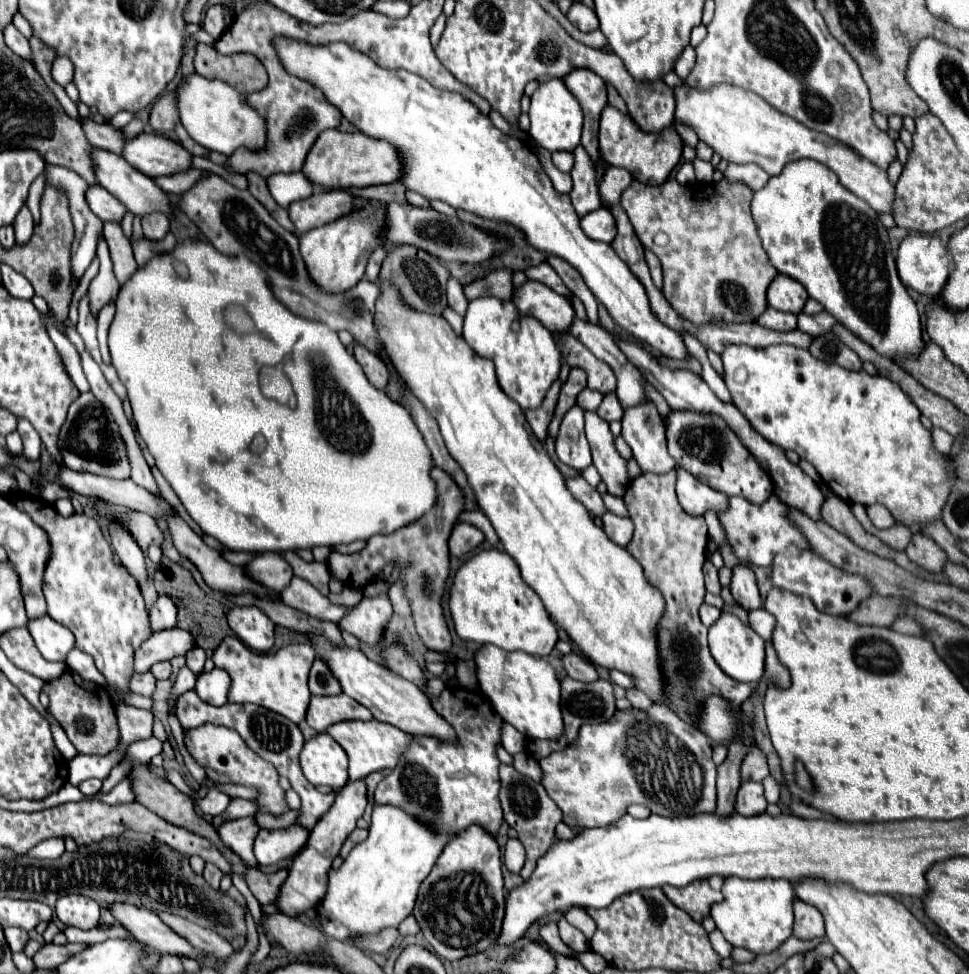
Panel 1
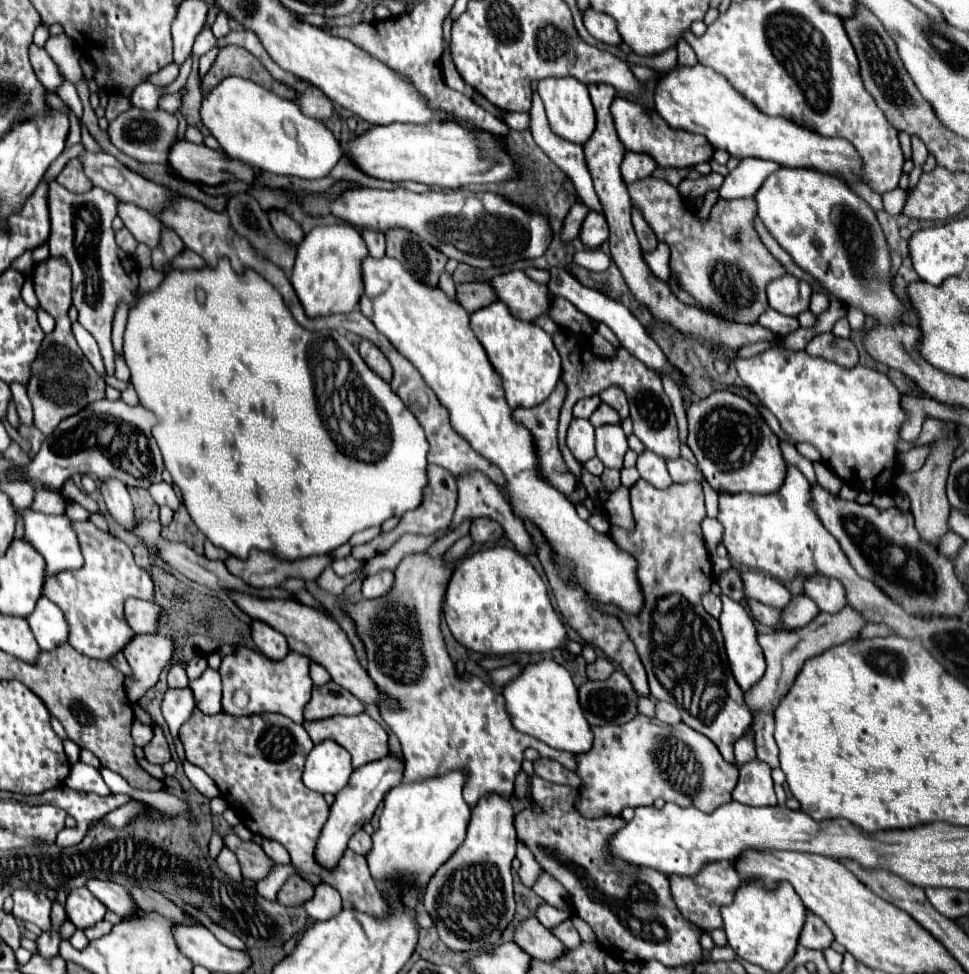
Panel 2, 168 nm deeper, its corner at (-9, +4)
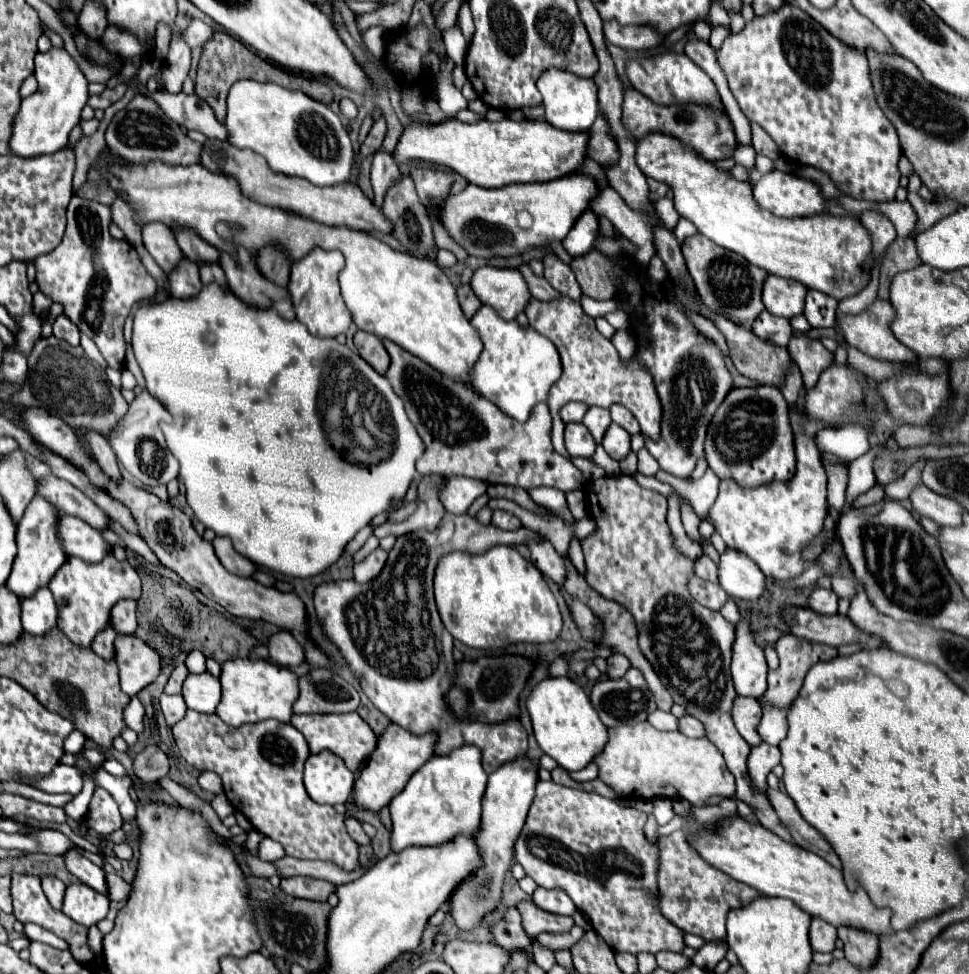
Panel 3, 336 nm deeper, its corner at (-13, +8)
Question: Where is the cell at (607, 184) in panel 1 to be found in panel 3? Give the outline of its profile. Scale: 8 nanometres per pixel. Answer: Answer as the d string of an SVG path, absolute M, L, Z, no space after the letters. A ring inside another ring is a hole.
M648 134L638 140L636 164L646 176L666 182L672 188L676 210L688 218L700 234L744 256L750 264L782 278L794 278L806 288L820 290L836 300L858 294L870 282L870 274L862 272L862 264L872 250L872 240L868 230L856 220L832 214L778 218L756 204L746 182L728 176L724 170L718 170L714 162L696 156L692 148L686 148L666 134Z

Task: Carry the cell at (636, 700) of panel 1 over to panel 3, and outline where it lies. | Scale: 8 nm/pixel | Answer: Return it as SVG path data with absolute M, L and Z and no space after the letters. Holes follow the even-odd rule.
M690 714L678 718L678 726L680 726L680 732L690 736L690 738L698 738L698 736L704 736L704 726Z

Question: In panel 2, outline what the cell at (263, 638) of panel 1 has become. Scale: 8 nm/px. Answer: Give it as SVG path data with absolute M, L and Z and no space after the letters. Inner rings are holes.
M260 620L252 622L252 640L254 640L256 648L274 662L286 658L286 654L290 652L286 638L278 630L274 630L272 626L268 626Z

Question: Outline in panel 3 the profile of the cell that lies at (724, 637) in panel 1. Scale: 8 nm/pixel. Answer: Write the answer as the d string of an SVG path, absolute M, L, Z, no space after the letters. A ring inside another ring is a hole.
M746 618L736 624L736 636L732 646L732 678L740 696L758 698L766 692L768 664L762 648L754 640L754 632Z

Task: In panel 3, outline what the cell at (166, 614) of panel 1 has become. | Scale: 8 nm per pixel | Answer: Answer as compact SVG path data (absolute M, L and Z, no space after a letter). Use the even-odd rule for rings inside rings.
M124 598L112 608L112 628L120 634L134 634L138 628L136 620L136 600Z

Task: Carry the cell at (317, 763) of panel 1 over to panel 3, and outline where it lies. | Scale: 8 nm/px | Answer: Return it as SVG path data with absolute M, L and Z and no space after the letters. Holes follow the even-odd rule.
M334 752L310 754L304 768L304 786L318 804L344 804L352 792L354 774Z

